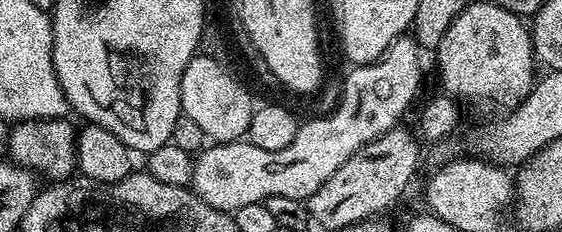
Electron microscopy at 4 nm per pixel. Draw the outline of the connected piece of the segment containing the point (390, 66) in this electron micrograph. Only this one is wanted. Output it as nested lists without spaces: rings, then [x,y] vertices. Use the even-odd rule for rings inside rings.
[[[404,35],[397,38],[378,61],[371,65],[354,66],[350,70],[352,73],[343,81],[339,106],[324,117],[315,117],[312,121],[304,120],[293,143],[289,143],[289,147],[281,147],[281,151],[264,151],[261,147],[253,147],[253,143],[246,139],[224,141],[204,148],[194,158],[195,169],[191,172],[190,188],[205,203],[224,211],[234,211],[258,201],[265,203],[273,195],[285,195],[285,199],[306,202],[339,167],[357,151],[361,151],[361,147],[375,141],[382,133],[388,133],[402,122],[399,120],[414,103],[415,96],[419,93],[419,84],[423,81],[423,61],[419,58],[419,53],[421,54],[421,46],[414,36]]]

